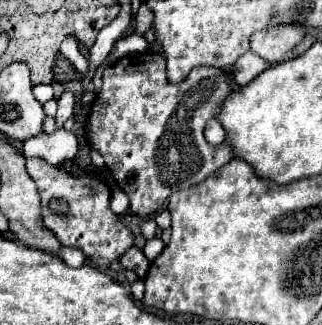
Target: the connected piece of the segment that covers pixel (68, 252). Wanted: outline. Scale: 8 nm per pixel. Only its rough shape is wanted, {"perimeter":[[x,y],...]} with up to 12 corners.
{"perimeter":[[61,247],[59,255],[67,265],[85,263],[83,251],[77,247]]}

